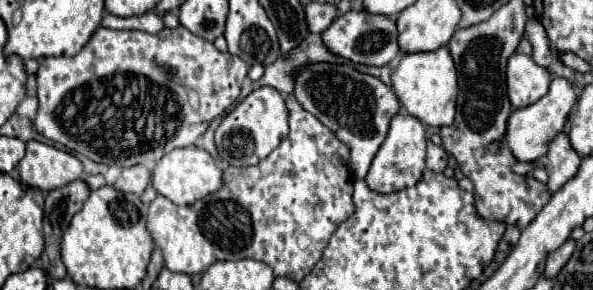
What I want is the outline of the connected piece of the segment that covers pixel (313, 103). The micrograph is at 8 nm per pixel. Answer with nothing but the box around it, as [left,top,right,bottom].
[292,63,400,179]

